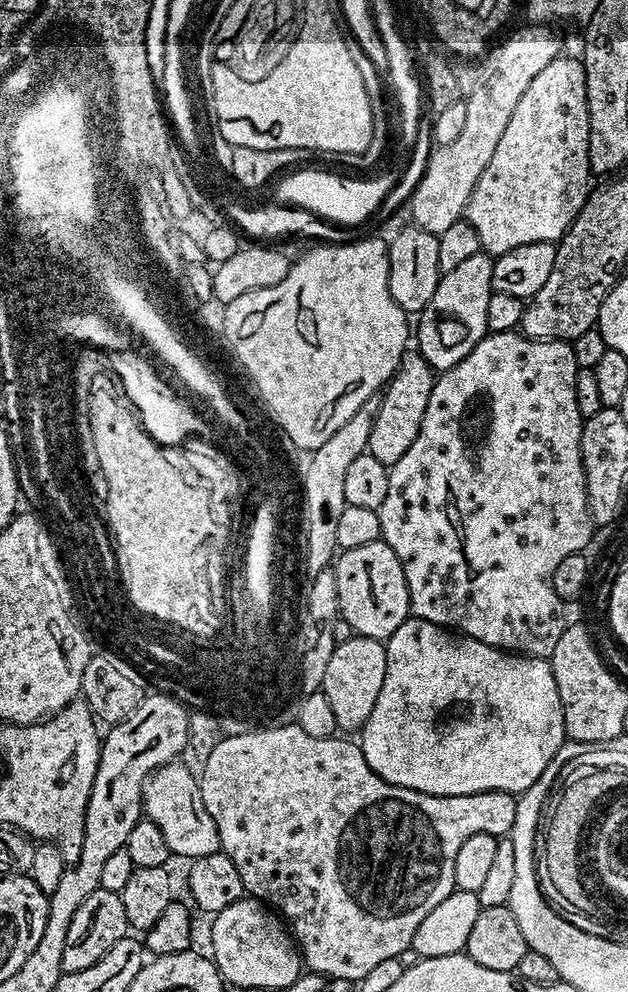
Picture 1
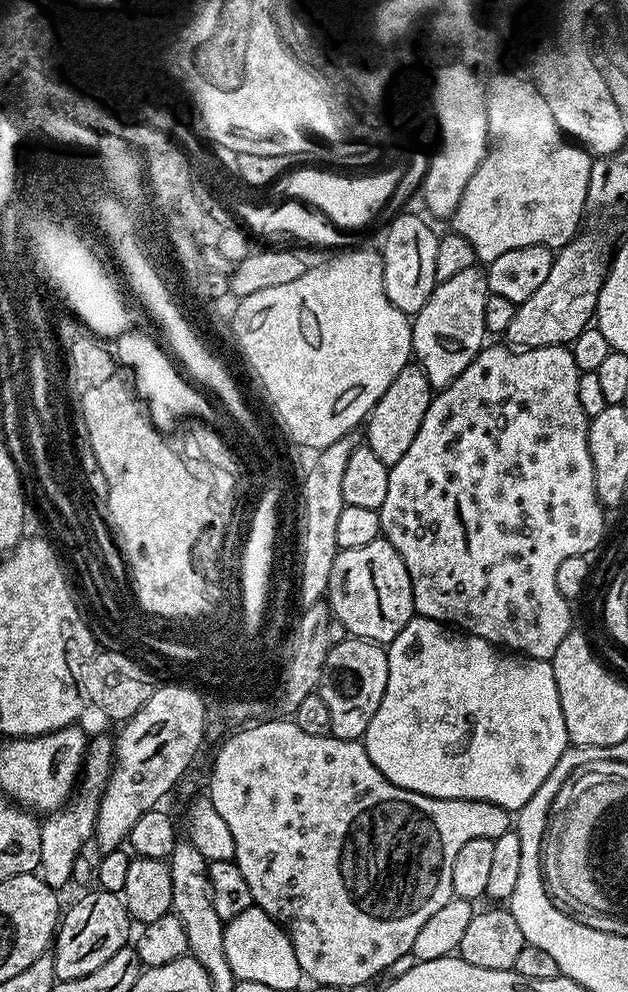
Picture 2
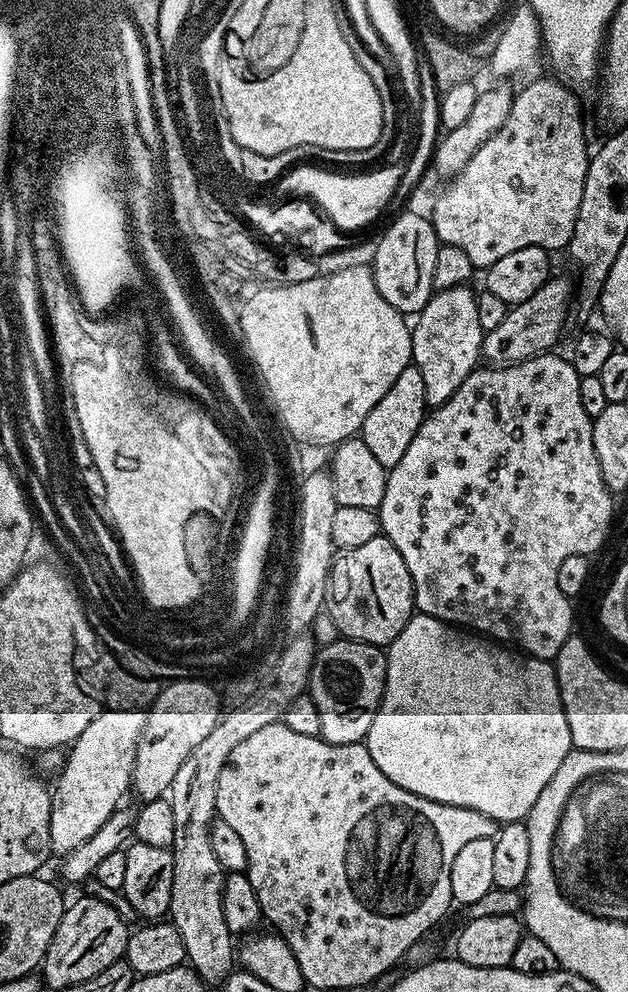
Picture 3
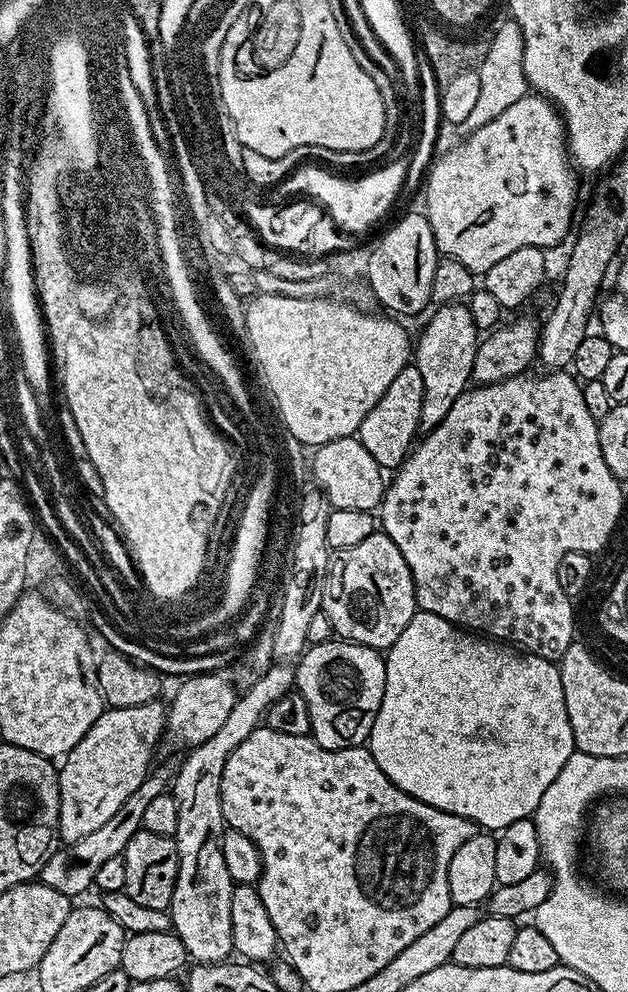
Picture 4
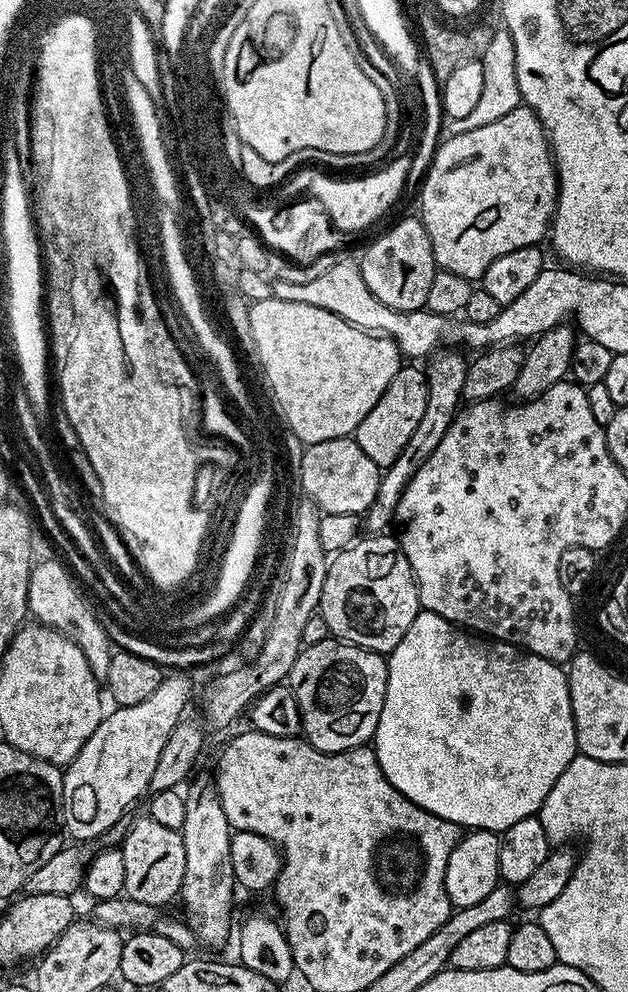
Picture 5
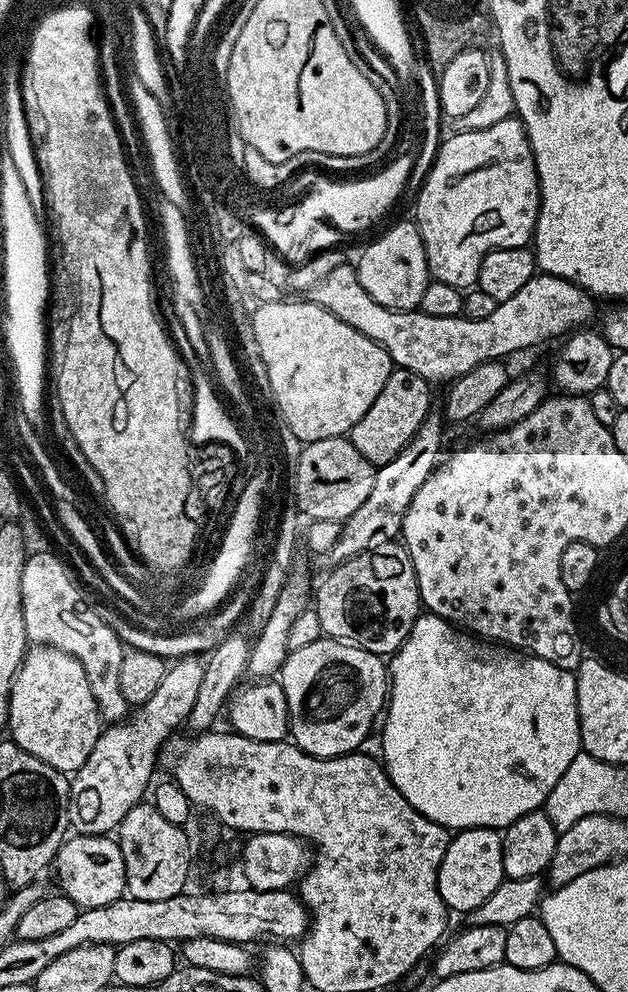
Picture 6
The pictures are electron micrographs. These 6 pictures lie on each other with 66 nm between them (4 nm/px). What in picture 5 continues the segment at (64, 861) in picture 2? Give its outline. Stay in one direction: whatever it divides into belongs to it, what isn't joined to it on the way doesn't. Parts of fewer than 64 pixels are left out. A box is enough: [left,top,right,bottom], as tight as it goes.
[63,674,192,842]

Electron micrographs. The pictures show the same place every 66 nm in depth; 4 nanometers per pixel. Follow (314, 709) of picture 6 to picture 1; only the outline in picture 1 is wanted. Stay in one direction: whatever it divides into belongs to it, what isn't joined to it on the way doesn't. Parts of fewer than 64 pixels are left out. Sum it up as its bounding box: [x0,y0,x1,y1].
[322,634,387,729]

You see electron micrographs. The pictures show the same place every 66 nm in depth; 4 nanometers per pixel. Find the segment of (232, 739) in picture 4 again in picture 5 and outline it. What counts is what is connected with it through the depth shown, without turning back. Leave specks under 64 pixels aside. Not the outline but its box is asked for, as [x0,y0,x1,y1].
[179,776,237,948]

